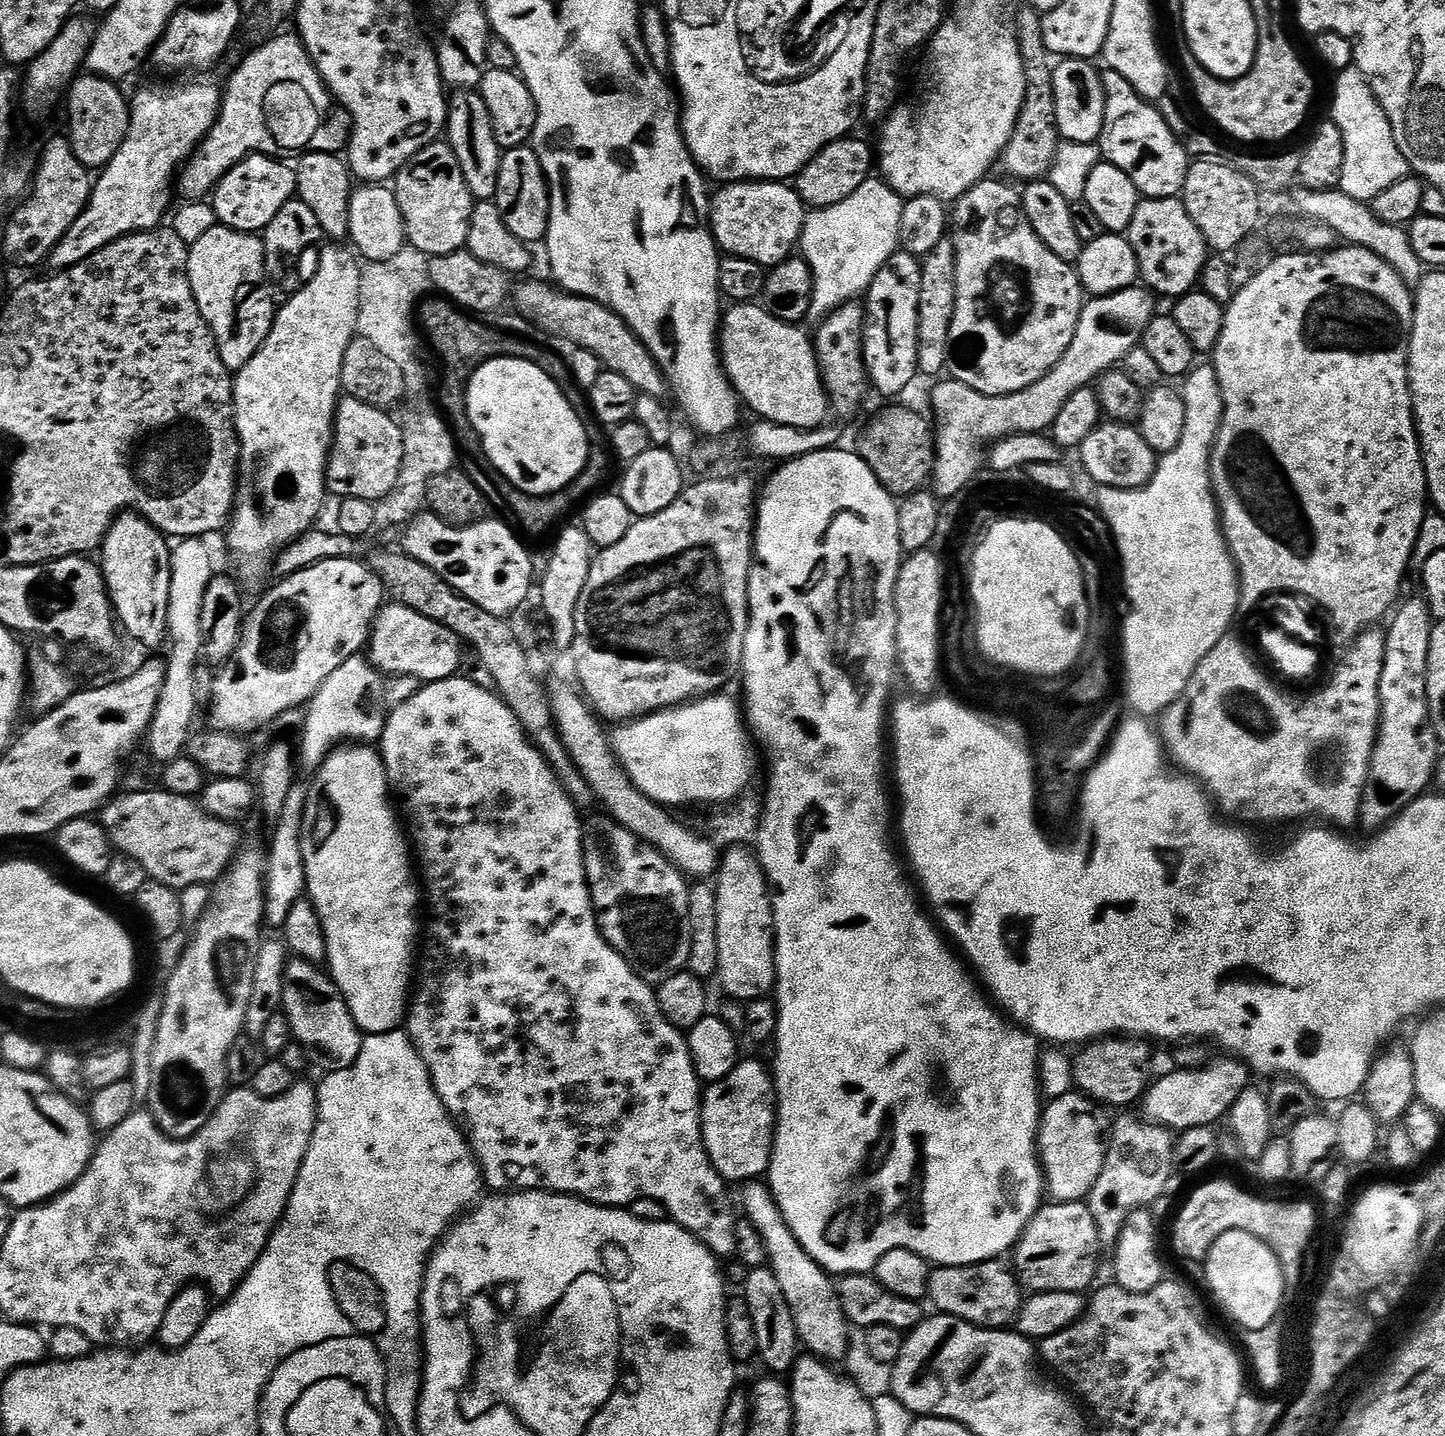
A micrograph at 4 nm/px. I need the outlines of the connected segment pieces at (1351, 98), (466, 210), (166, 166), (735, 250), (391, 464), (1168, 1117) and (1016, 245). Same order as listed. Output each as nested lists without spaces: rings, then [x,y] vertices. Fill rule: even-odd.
[[[1349,70],[1339,73],[1335,79],[1330,120],[1340,132],[1343,145],[1338,188],[1354,200],[1371,202],[1405,175],[1406,165],[1392,141],[1388,120],[1377,104],[1376,97],[1369,92],[1364,77],[1355,70]]]
[[[444,142],[427,144],[418,154],[410,157],[401,166],[394,177],[394,197],[400,211],[400,218],[404,223],[404,234],[407,243],[417,252],[424,253],[425,257],[445,256],[451,252],[461,251],[465,247],[468,237],[468,220],[472,216],[474,197],[464,184],[464,177],[451,148]]]
[[[184,80],[181,84],[152,84],[149,88],[140,88],[136,97],[131,97],[128,109],[128,130],[120,141],[111,160],[104,165],[95,177],[92,195],[88,197],[80,216],[69,230],[48,252],[48,262],[52,270],[69,268],[78,262],[88,260],[90,254],[102,250],[118,238],[129,236],[131,232],[146,232],[155,229],[156,223],[164,216],[168,208],[168,191],[173,191],[174,177],[184,161],[190,156],[200,141],[208,135],[216,115],[220,111],[222,99],[221,85],[212,80],[196,80],[191,84]]]
[[[735,181],[721,185],[710,202],[709,233],[713,243],[728,256],[740,257],[762,268],[775,267],[797,245],[805,205],[795,189],[779,181]],[[725,251],[725,252],[724,252]]]
[[[348,398],[340,408],[340,480],[345,484],[347,495],[356,496],[359,500],[376,502],[383,492],[391,493],[394,488],[394,477],[398,472],[398,457],[402,452],[402,440],[398,435],[398,424],[387,416],[387,411],[371,404],[363,404]]]
[[[1216,1060],[1193,1072],[1172,1072],[1169,1076],[1162,1077],[1153,1088],[1151,1085],[1142,1097],[1144,1112],[1149,1116],[1147,1119],[1153,1125],[1161,1124],[1164,1128],[1176,1128],[1175,1130],[1215,1125],[1215,1120],[1227,1113],[1246,1088],[1241,1065],[1224,1060]]]
[[[981,182],[973,186],[966,195],[955,201],[953,208],[956,209],[953,210],[952,208],[950,212],[950,240],[952,236],[952,248],[956,251],[956,258],[954,257],[955,300],[946,337],[944,367],[951,379],[962,382],[982,394],[1008,396],[1012,392],[1017,392],[1034,382],[1038,382],[1038,378],[1042,378],[1059,362],[1066,346],[1070,346],[1072,341],[1072,332],[1076,329],[1076,316],[1074,315],[1074,308],[1072,312],[1071,302],[1068,301],[1068,284],[1064,281],[1063,274],[1060,273],[1061,257],[1055,256],[1053,252],[1049,251],[1028,228],[1014,196],[1011,196],[1002,185],[988,183]]]

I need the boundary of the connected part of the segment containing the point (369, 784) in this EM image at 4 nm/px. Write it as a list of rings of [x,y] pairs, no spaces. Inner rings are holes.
[[[337,746],[313,771],[317,772],[307,781],[307,792],[302,797],[300,852],[304,864],[303,891],[306,896],[308,892],[307,903],[315,912],[324,937],[323,959],[328,960],[330,983],[342,997],[344,1007],[361,1033],[381,1036],[384,1032],[397,1031],[406,1014],[410,980],[404,975],[407,972],[409,975],[414,960],[412,939],[418,936],[418,888],[414,883],[410,852],[402,839],[398,816],[386,791],[379,755],[364,747],[368,746]]]

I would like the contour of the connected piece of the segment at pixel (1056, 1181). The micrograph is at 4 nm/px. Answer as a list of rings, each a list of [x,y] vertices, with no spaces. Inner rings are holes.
[[[1070,1091],[1065,1094],[1065,1096],[1057,1096],[1055,1098],[1049,1099],[1047,1101],[1049,1104],[1045,1106],[1044,1113],[1039,1113],[1038,1116],[1038,1127],[1035,1129],[1034,1132],[1034,1140],[1035,1143],[1038,1145],[1038,1156],[1040,1152],[1040,1164],[1042,1167],[1044,1167],[1044,1180],[1046,1183],[1048,1183],[1048,1192],[1053,1201],[1058,1204],[1074,1204],[1080,1201],[1083,1201],[1085,1199],[1085,1196],[1088,1194],[1088,1192],[1092,1188],[1092,1184],[1094,1179],[1097,1176],[1098,1169],[1100,1168],[1104,1153],[1105,1153],[1105,1145],[1100,1145],[1100,1124],[1098,1121],[1096,1121],[1096,1116],[1094,1113],[1092,1113],[1093,1105],[1089,1103],[1087,1099],[1083,1095],[1077,1094],[1075,1091]]]

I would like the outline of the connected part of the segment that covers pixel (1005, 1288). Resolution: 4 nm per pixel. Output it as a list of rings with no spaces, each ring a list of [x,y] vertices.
[[[989,1262],[949,1268],[933,1267],[928,1274],[927,1303],[932,1303],[939,1315],[953,1316],[967,1324],[973,1324],[975,1328],[1003,1329],[1010,1312],[1017,1309],[1018,1284],[1011,1271],[1003,1272],[998,1265],[999,1263]]]

